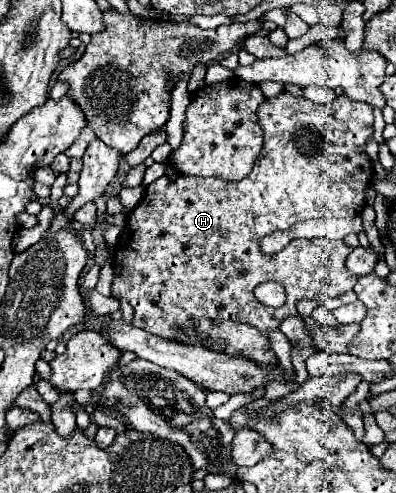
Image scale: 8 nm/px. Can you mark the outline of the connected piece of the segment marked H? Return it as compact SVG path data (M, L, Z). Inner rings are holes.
M281 93L275 99L267 99L257 115L265 143L261 163L255 163L245 179L233 183L215 177L179 175L177 181L171 181L163 175L145 187L143 199L133 211L129 211L113 253L111 295L129 301L135 311L135 327L143 327L145 331L167 337L169 341L183 341L185 345L201 347L203 341L195 341L195 337L179 337L171 325L195 325L195 321L203 319L247 321L269 337L271 331L279 329L283 319L297 315L297 303L301 299L321 303L323 297L341 297L353 289L357 279L345 267L345 259L353 249L343 241L293 239L283 251L267 255L261 251L261 239L273 231L291 229L305 219L333 217L335 209L337 217L359 215L363 211L363 191L371 181L371 159L361 155L361 145L365 145L373 133L371 105L339 95L331 107L325 107L303 97ZM265 281L277 281L285 287L287 301L283 307L265 307L255 299L253 289Z

